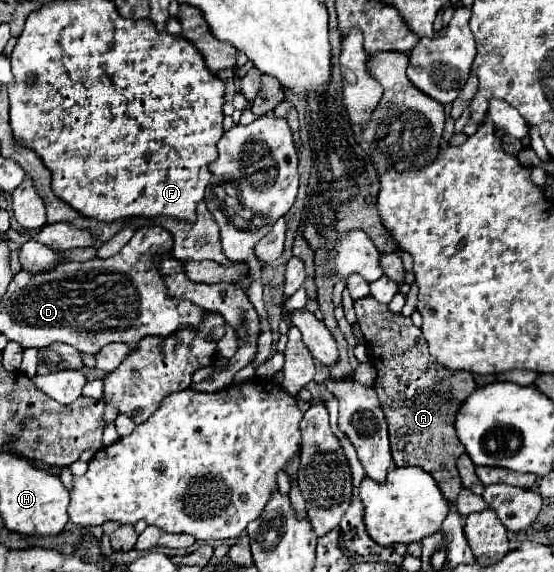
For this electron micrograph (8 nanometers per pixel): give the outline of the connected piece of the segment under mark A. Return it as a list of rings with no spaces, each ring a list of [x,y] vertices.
[[[372,295],[354,303],[358,325],[372,351],[372,363],[378,371],[374,389],[388,421],[392,457],[398,467],[420,465],[436,479],[442,495],[456,501],[462,483],[456,469],[456,459],[464,453],[454,429],[454,417],[466,397],[476,389],[468,371],[454,371],[438,365],[426,349],[422,331],[402,313],[392,313],[388,305],[374,301]]]

